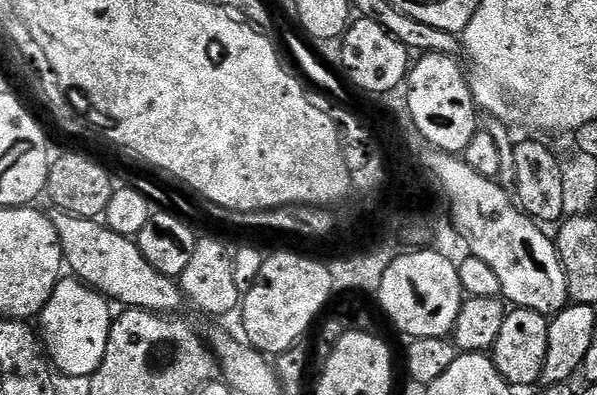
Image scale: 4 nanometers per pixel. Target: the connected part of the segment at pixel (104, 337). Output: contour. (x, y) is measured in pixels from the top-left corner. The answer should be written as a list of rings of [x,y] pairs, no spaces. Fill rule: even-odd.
[[[75,277],[61,278],[60,284],[54,289],[54,293],[50,293],[50,301],[46,301],[46,305],[40,310],[38,316],[39,338],[42,340],[42,346],[51,366],[59,374],[64,375],[71,372],[71,375],[83,377],[95,373],[95,370],[102,363],[102,359],[106,357],[106,345],[110,341],[114,318],[114,311],[111,309],[113,310],[109,300],[105,299],[100,292],[95,291],[93,287],[89,287],[88,284],[80,282]]]

